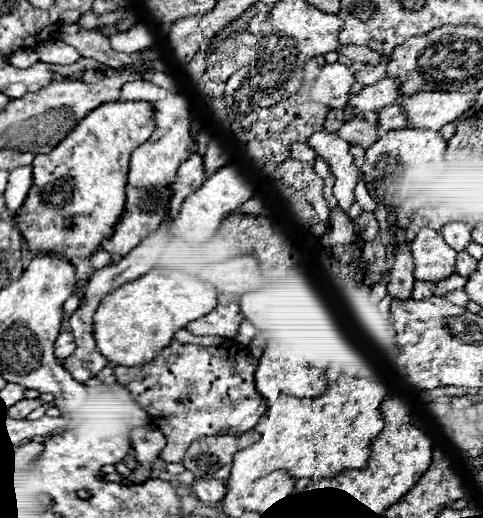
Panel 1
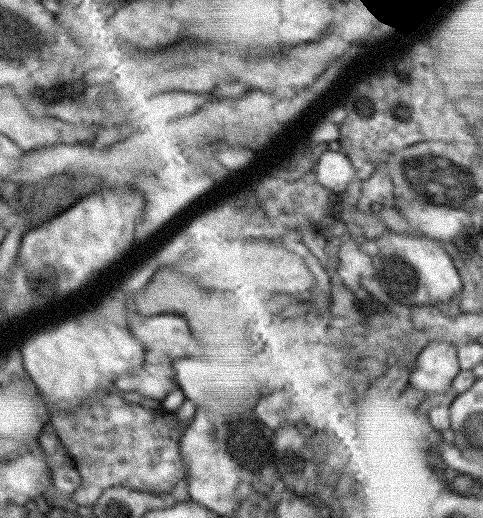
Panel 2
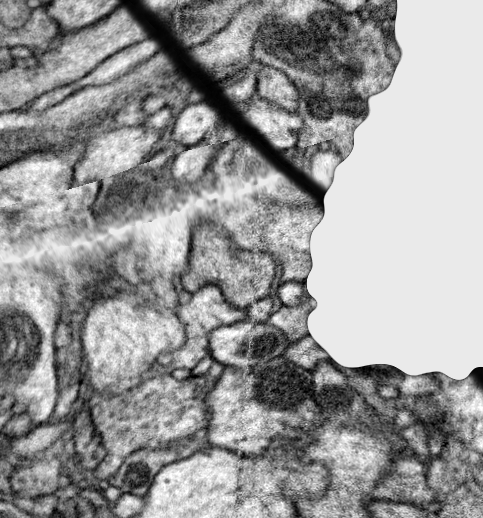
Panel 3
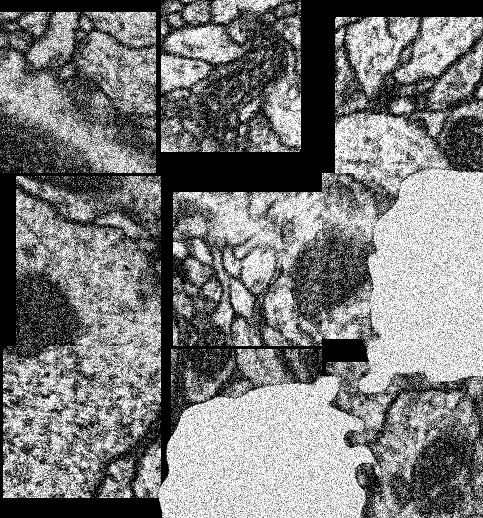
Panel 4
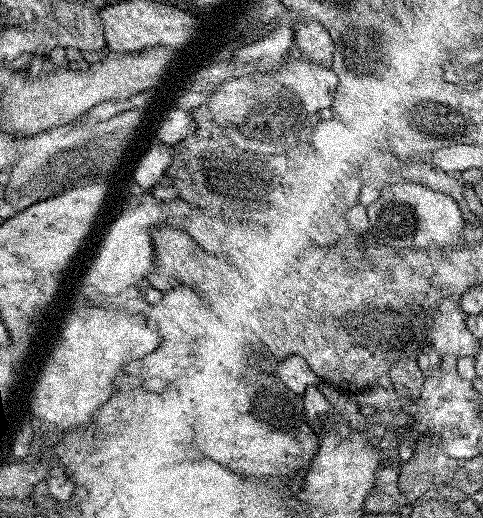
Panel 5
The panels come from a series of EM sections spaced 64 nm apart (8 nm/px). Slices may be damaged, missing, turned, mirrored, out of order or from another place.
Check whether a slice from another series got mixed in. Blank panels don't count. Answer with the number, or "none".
4

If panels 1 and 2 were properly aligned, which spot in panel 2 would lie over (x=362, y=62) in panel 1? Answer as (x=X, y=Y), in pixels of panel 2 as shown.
(x=357, y=157)

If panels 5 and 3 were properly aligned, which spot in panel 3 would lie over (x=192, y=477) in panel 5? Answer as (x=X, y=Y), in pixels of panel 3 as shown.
(x=202, y=465)

